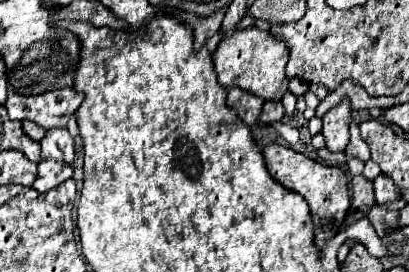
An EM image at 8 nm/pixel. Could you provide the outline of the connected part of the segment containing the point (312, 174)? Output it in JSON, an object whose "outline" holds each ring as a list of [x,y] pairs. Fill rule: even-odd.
{"outline":[[[272,144],[264,148],[264,160],[268,164],[270,174],[288,190],[298,192],[306,198],[306,202],[310,204],[310,212],[312,212],[312,220],[316,226],[316,234],[314,234],[314,242],[318,248],[324,248],[326,242],[338,234],[348,208],[350,208],[350,192],[348,192],[348,178],[344,174],[342,168],[338,166],[324,166],[304,154],[298,154],[290,148]]]}

